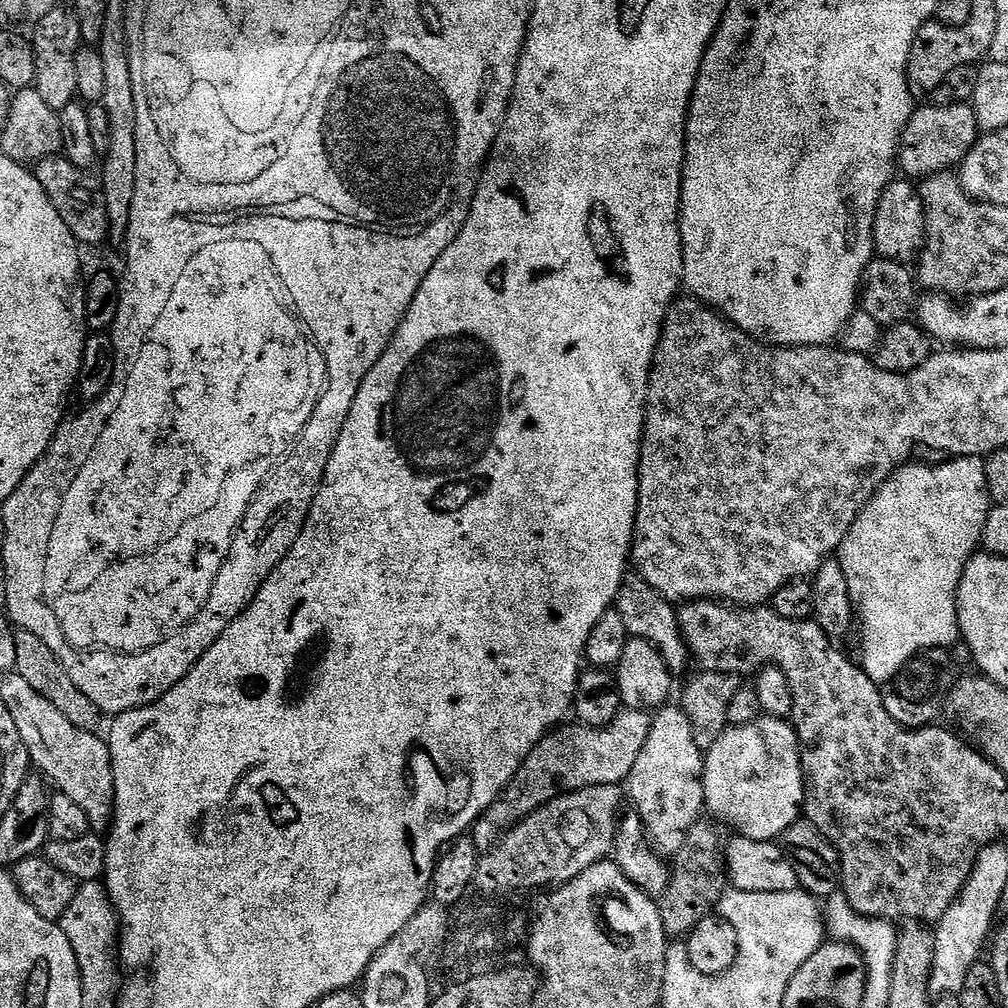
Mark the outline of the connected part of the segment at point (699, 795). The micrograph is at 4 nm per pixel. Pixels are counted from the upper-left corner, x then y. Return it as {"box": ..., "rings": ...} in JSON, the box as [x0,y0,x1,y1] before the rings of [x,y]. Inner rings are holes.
{"box":[626,706,704,858],"rings":[[[665,706],[652,716],[650,738],[646,738],[646,746],[642,746],[642,754],[638,754],[638,762],[634,762],[634,770],[630,770],[626,781],[626,796],[631,807],[644,823],[649,841],[657,853],[672,858],[678,850],[682,850],[682,842],[686,842],[686,834],[701,819],[704,807],[704,758],[698,742],[694,742],[694,730],[690,726],[690,718],[686,718],[683,707]]]}

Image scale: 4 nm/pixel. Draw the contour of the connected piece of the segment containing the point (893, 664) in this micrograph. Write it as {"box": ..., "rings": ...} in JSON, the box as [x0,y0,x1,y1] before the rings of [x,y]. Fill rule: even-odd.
{"box":[838,456,994,685],"rings":[[[957,456],[955,458],[945,459],[944,464],[916,464],[920,462],[909,462],[901,466],[892,477],[884,483],[883,486],[870,498],[870,502],[858,514],[854,526],[846,534],[838,553],[838,559],[842,566],[842,574],[846,576],[846,586],[850,588],[850,598],[854,609],[855,619],[858,621],[858,632],[864,635],[864,660],[862,667],[864,673],[868,675],[873,682],[878,685],[886,685],[895,678],[898,670],[902,666],[909,664],[916,656],[933,650],[951,649],[951,644],[959,645],[960,623],[958,622],[958,610],[956,609],[956,595],[958,586],[962,582],[962,574],[966,570],[966,562],[975,556],[981,547],[984,539],[984,527],[988,513],[994,507],[994,501],[988,492],[988,483],[986,482],[986,470],[984,469],[984,460],[979,456]]]}

